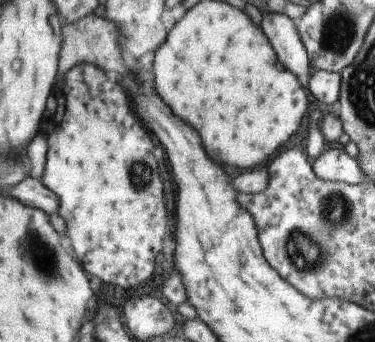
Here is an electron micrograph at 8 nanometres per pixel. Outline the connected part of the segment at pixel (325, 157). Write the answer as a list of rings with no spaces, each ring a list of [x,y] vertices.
[[[328,145],[312,162],[311,169],[323,181],[356,183],[358,163],[342,150],[341,145]]]

